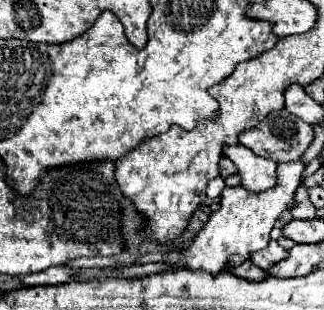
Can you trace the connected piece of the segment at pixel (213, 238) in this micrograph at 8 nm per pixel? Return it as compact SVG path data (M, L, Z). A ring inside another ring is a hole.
M296 161L296 163L282 163L278 165L278 185L274 189L270 189L270 193L260 193L260 195L252 195L246 193L246 189L242 187L226 187L222 191L220 197L220 209L214 211L206 223L202 225L202 229L198 231L196 239L182 251L169 252L152 252L146 254L130 254L125 251L122 254L103 257L100 255L94 257L81 257L69 261L67 265L79 270L82 268L92 267L113 267L117 264L131 265L131 264L147 264L152 262L166 262L172 265L172 269L190 269L190 271L198 271L204 269L210 275L220 275L224 271L228 271L230 267L238 267L244 261L250 259L250 255L254 251L266 249L268 241L270 241L270 231L276 223L276 219L280 217L282 211L290 209L292 201L294 201L294 193L300 185L300 175L304 171L304 163Z

